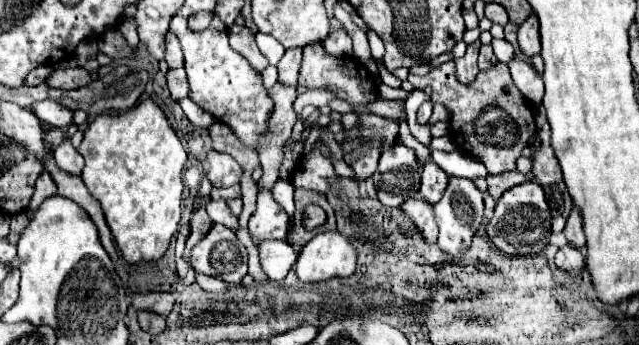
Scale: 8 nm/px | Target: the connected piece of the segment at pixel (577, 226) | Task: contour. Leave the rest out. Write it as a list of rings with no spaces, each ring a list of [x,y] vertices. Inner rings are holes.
[[[573,207],[573,211],[571,211],[569,219],[567,219],[567,225],[565,225],[565,231],[563,231],[563,233],[567,235],[567,241],[569,241],[571,245],[575,245],[577,249],[585,243],[585,233],[583,233],[583,215],[581,215],[579,207]]]

